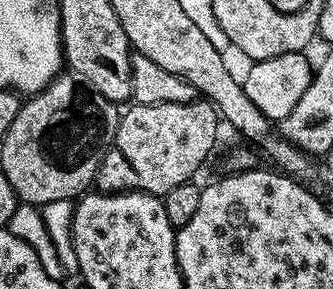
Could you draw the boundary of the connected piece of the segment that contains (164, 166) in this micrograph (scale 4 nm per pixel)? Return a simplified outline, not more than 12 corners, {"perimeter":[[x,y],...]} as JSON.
{"perimeter":[[213,103],[131,106],[99,192],[164,197],[218,139]]}

